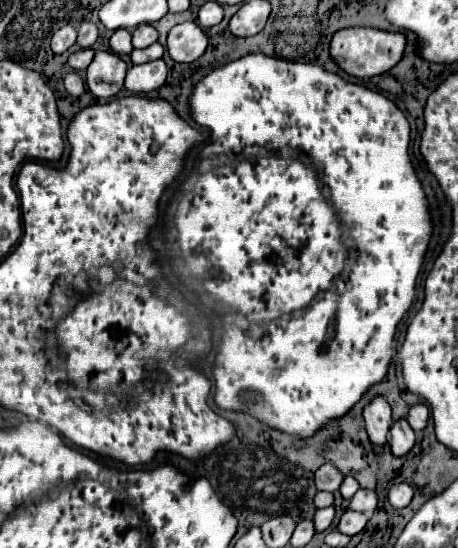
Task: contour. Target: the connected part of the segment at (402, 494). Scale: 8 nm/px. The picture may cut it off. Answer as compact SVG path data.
M399 483L399 485L393 485L389 489L389 503L395 507L395 509L401 509L401 507L407 507L413 499L413 487L407 485L407 483Z

